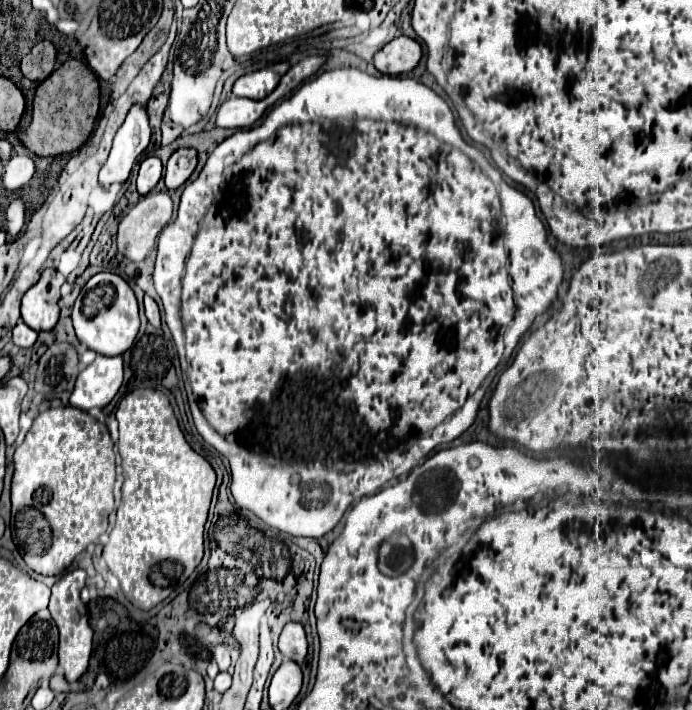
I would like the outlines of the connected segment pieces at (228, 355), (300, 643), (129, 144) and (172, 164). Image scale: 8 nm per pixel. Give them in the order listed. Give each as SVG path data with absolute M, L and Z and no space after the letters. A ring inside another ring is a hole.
M337 68L305 82L289 100L273 108L259 126L237 130L231 138L221 142L211 152L197 180L185 184L177 220L163 228L157 238L157 260L153 276L155 290L165 310L165 322L178 352L181 377L197 432L205 442L209 442L215 450L229 458L233 478L231 492L237 506L251 510L267 526L277 528L279 532L319 538L339 524L351 502L369 496L387 482L408 474L413 466L420 464L436 447L453 442L473 424L479 402L487 392L479 388L483 386L489 372L501 364L505 342L519 342L533 320L543 314L557 298L557 290L563 280L563 262L561 256L547 244L545 226L537 218L531 198L503 182L497 164L489 162L479 148L463 140L459 128L455 126L453 112L441 96L411 78L369 76L357 68ZM295 444L301 446L301 466L291 460L289 446Z
M289 622L281 636L279 636L279 652L297 662L297 664L303 664L305 656L307 656L307 638L305 638L305 630L299 622Z
M135 104L129 110L127 120L115 134L111 154L99 172L99 184L101 186L123 184L129 178L131 168L139 158L139 154L149 146L149 140L151 140L151 128L145 106Z
M195 148L175 150L169 158L169 162L165 166L165 174L163 174L167 188L175 190L181 184L185 184L189 180L189 176L193 174L195 166L197 166L197 150Z

